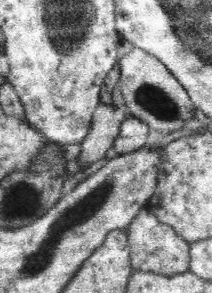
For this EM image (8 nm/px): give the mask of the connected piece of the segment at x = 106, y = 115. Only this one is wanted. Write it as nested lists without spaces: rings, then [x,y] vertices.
[[[117,85],[112,91],[110,102],[100,102],[95,108],[93,122],[86,138],[80,143],[80,167],[89,167],[105,159],[107,151],[113,147],[115,137],[119,135],[122,123],[130,117],[128,111],[121,88]]]

